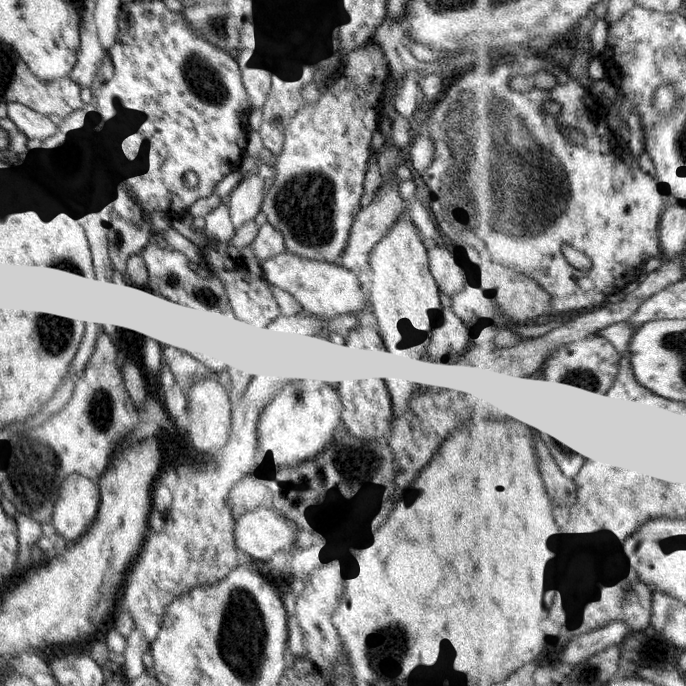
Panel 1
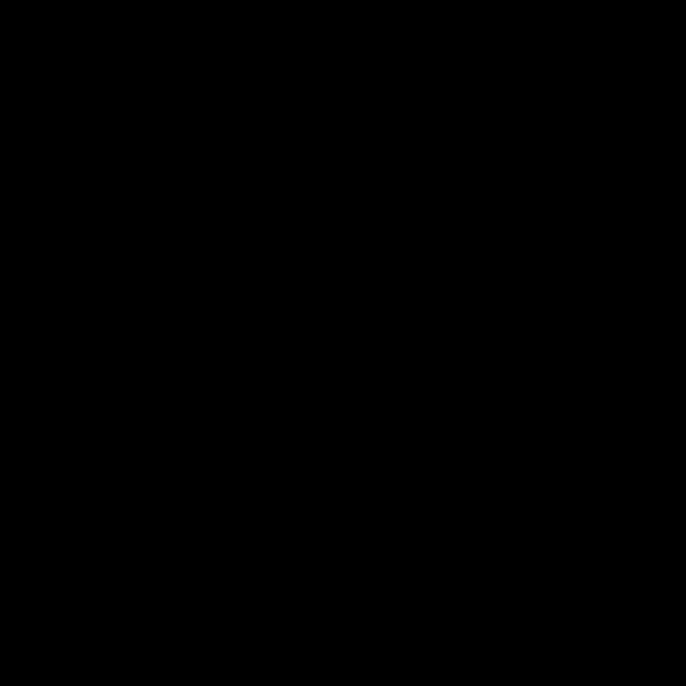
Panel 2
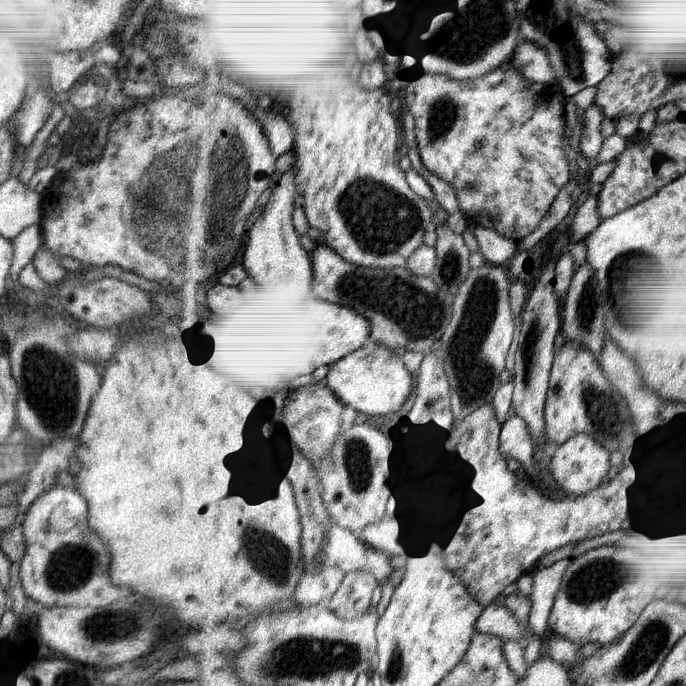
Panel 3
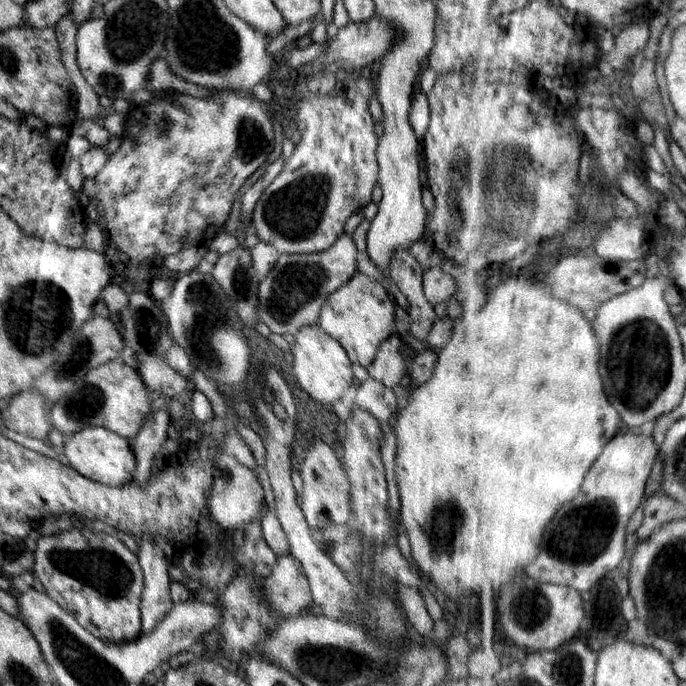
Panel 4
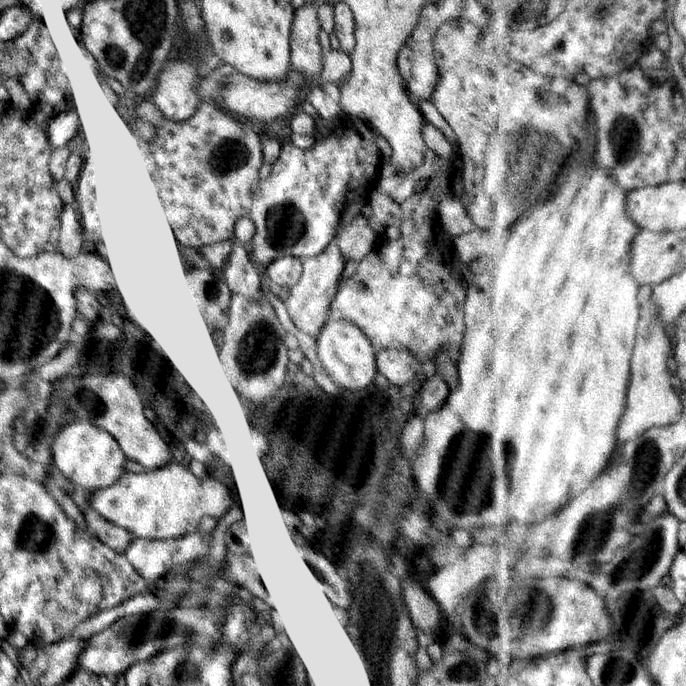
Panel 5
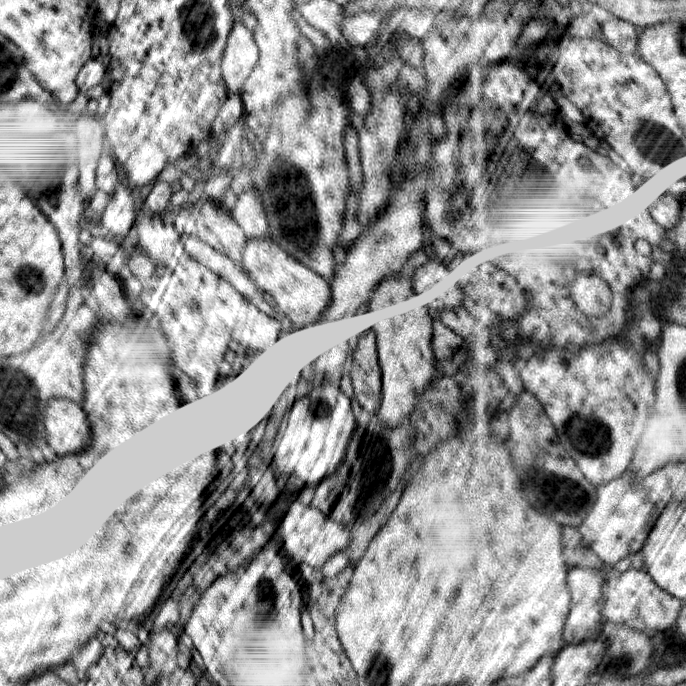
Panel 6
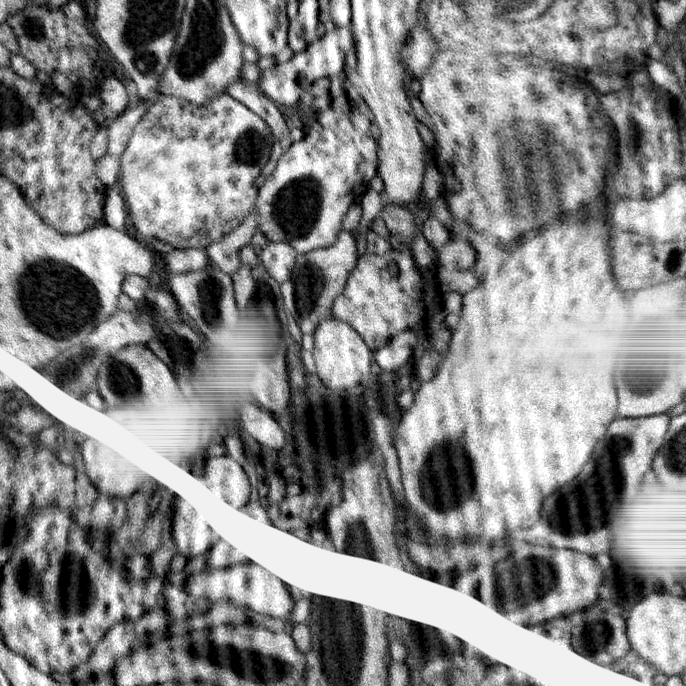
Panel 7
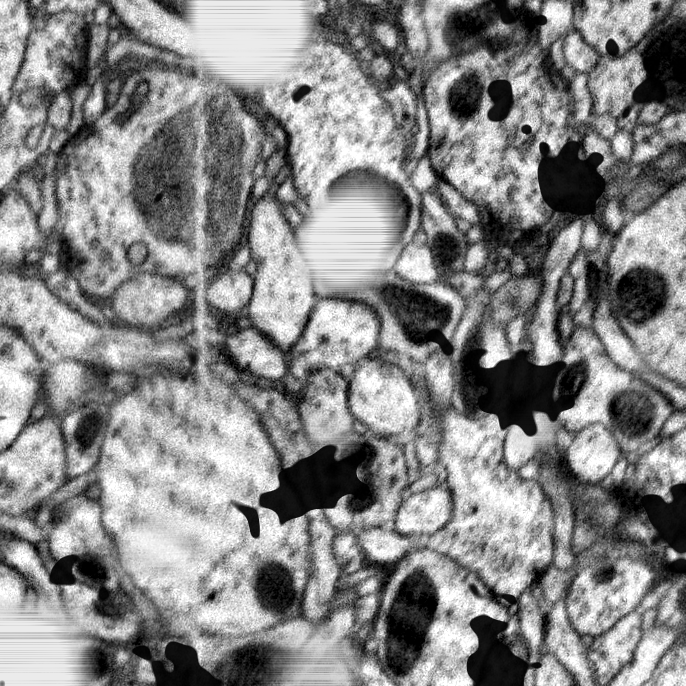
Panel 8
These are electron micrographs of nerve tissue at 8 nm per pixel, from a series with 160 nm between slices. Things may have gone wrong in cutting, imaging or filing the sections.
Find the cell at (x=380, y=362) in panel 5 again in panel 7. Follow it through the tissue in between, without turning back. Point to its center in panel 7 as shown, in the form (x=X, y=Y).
(x=397, y=350)

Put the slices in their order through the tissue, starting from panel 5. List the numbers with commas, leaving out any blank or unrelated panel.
5, 7, 4, 3, 8, 1, 6

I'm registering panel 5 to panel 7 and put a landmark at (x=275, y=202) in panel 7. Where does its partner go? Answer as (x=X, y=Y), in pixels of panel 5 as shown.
(x=275, y=208)

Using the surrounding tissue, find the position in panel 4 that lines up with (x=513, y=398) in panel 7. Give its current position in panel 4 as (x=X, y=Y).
(x=507, y=415)

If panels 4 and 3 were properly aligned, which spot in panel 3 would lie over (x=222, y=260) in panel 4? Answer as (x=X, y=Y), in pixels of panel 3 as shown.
(x=468, y=260)

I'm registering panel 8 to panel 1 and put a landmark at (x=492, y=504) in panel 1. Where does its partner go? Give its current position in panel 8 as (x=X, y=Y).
(x=187, y=488)

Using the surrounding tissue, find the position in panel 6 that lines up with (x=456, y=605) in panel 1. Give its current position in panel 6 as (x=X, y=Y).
(x=450, y=598)

